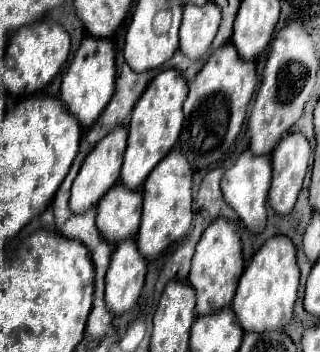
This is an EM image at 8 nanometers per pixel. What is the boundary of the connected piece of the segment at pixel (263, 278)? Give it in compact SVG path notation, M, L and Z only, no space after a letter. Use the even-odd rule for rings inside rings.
M286 235L270 237L244 269L236 295L232 299L232 311L244 331L274 331L282 329L292 319L292 307L298 297L300 269L296 261L296 249Z

